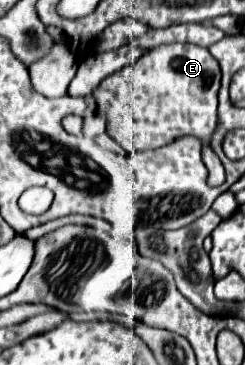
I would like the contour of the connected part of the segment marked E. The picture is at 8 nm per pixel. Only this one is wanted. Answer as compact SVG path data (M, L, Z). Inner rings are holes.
M178 42L150 48L134 64L106 76L92 96L108 118L108 134L126 152L160 148L184 134L200 138L202 158L209 172L207 183L216 187L226 180L221 161L210 150L210 134L218 126L218 88L220 66L208 48Z

